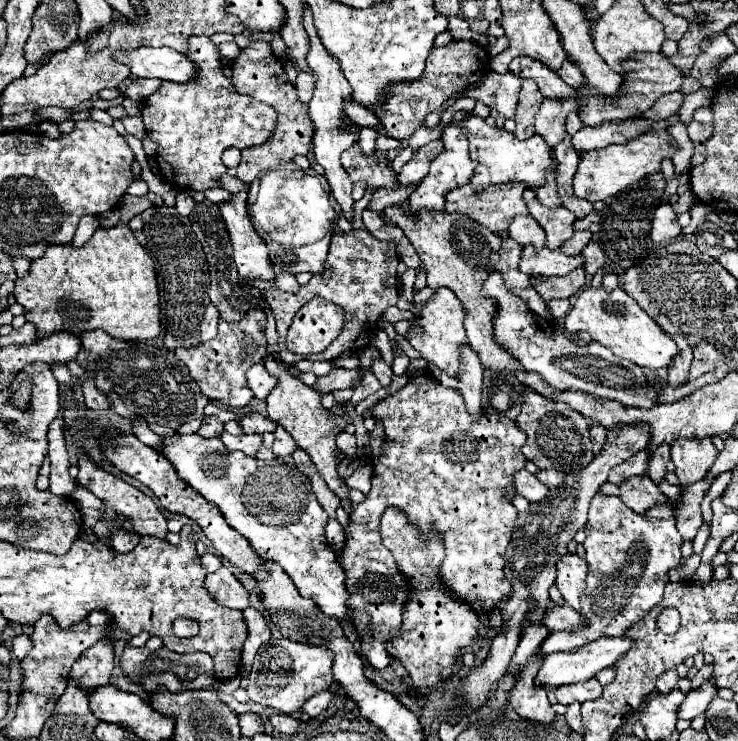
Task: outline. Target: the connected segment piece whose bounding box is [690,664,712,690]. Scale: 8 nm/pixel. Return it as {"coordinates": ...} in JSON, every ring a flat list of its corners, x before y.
{"coordinates":[[706,664,706,666,702,666,702,668,696,672,696,676,690,680,690,688,696,690,696,688,700,688,704,682,708,682,710,678,712,678,712,666]]}

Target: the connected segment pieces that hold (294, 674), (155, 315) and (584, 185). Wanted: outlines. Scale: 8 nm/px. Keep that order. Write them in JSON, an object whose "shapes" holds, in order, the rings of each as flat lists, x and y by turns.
{"shapes":[[[272,638,270,642,262,644,254,656,246,688,248,696,262,706,272,706,280,714,298,712,310,696,328,690,328,686,332,684,332,660,334,654,328,648,306,646,288,638]],[[124,196,122,200,122,216,114,228,96,228,94,236,80,248,72,244,54,244,48,246,44,256,32,260,30,272,26,278,16,280,14,296,20,306,24,306,24,316,28,322,34,322,38,328,38,338,44,338,58,330,68,332,90,332,104,330,112,338,118,340,146,340,156,338,160,334,160,296,158,282,154,272,154,262,146,254,146,250,138,244,134,236,130,236,128,222,152,208,154,204,146,196]],[[656,130,656,132,646,132,634,140,628,140,628,144,606,146,600,150,584,152,580,156,580,164,574,174,574,194,588,202,606,200,610,196,616,196,622,188,642,180,644,176,652,172,658,172,660,162,664,158,672,158,676,150,678,150,678,144,668,136,668,132]]]}

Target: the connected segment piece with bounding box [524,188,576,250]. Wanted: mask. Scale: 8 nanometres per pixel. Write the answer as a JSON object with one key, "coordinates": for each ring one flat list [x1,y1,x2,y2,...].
{"coordinates":[[530,188,524,192,524,202,530,210,530,216,534,220,538,220,538,224,544,228,548,248,552,248,552,250,560,248,566,240,572,238,576,216,570,210,566,210,564,206,558,206,558,208,542,206,538,202,534,190,530,190]]}

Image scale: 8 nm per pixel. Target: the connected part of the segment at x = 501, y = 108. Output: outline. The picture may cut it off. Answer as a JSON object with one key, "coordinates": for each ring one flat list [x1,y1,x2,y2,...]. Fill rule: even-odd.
{"coordinates":[[488,72,484,80,470,87,464,92,464,97,476,98,490,106,492,112,504,116,504,118,514,118,514,110,518,104,518,92,522,88,522,78,508,74,494,74]]}

